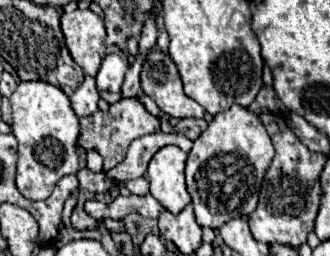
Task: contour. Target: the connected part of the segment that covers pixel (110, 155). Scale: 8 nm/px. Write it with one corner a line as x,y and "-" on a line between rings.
124,98
116,104
110,104
108,112
98,110
92,116
80,118
78,146
86,148
86,150
98,150
104,158
104,170
108,170
108,168
114,168
116,164
120,164
120,160
124,160
126,150
136,136
144,136
144,134
152,134
152,132
160,132
160,120
156,116
152,116
138,98

